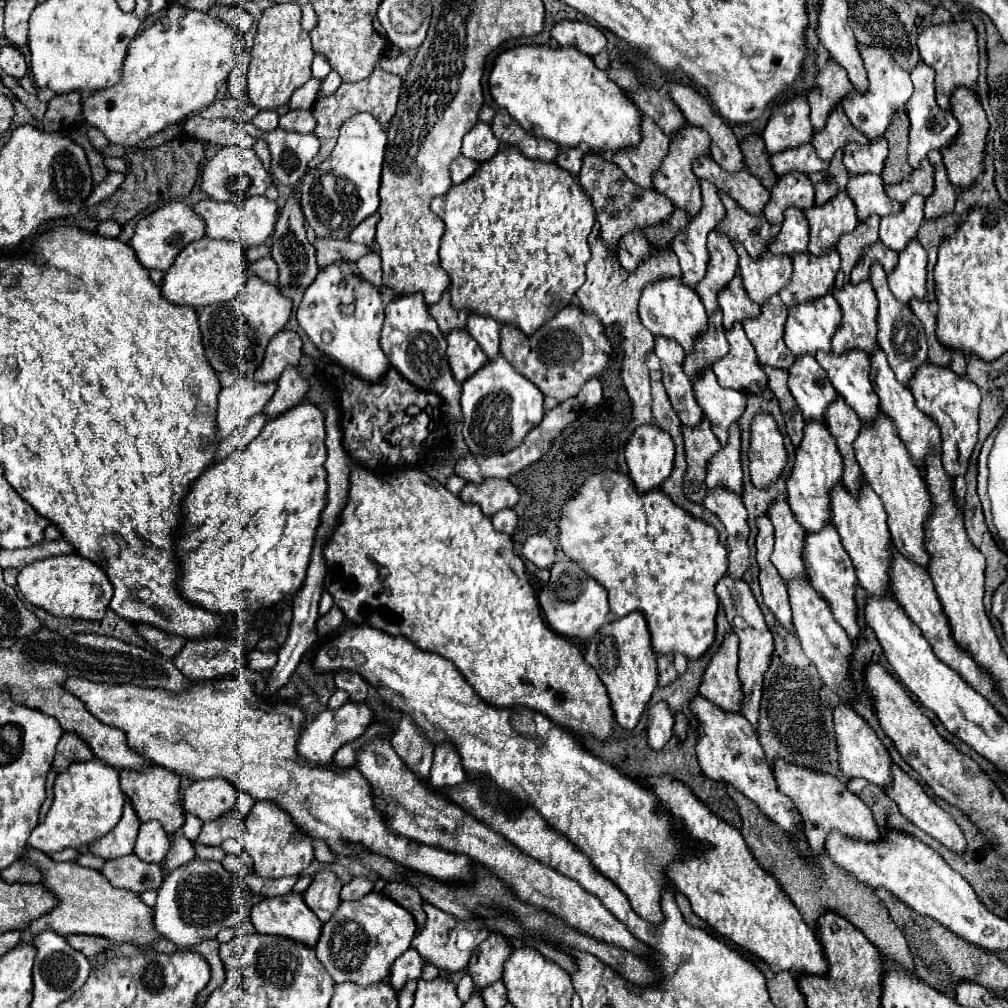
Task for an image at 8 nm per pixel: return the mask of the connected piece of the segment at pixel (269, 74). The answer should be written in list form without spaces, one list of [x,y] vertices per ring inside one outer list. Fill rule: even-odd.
[[[275,4],[267,8],[257,24],[251,64],[247,72],[247,92],[251,104],[259,110],[277,110],[285,106],[291,94],[311,78],[313,48],[309,34],[301,28],[301,8],[297,4]]]

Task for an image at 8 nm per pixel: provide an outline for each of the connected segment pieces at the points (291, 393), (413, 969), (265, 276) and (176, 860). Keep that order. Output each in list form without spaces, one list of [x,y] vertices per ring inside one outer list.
[[[287,368],[281,378],[277,380],[277,390],[273,394],[273,398],[269,400],[269,404],[263,408],[263,414],[273,420],[279,414],[287,412],[289,408],[293,408],[295,404],[299,404],[305,398],[307,392],[307,384],[299,372],[299,368]]]
[[[409,948],[403,956],[399,956],[391,968],[391,980],[389,982],[391,982],[393,990],[399,994],[407,980],[411,980],[411,978],[419,980],[423,964],[427,964],[427,962],[413,948]]]
[[[271,256],[261,258],[257,262],[251,262],[249,264],[249,274],[255,274],[257,278],[261,278],[265,282],[277,284],[277,264],[275,264],[275,260]]]
[[[177,832],[175,836],[171,836],[171,848],[169,848],[167,858],[165,858],[167,870],[179,868],[183,862],[189,862],[193,858],[195,858],[195,852],[193,852],[191,840],[187,840],[181,832]]]

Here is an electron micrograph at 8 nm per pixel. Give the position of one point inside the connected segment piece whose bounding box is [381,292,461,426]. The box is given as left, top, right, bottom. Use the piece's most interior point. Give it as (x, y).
(411, 338)

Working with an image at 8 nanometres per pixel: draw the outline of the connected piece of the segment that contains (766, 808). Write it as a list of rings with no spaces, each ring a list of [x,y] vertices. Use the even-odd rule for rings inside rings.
[[[701,694],[691,698],[689,708],[699,722],[699,728],[697,728],[699,736],[697,736],[695,750],[703,772],[713,780],[733,784],[739,792],[743,792],[749,800],[753,800],[759,806],[759,810],[765,816],[769,816],[769,820],[773,820],[777,826],[781,826],[787,834],[795,838],[795,832],[803,830],[801,816],[793,800],[789,800],[789,796],[779,792],[777,782],[773,778],[771,764],[765,760],[763,748],[749,720],[737,712],[725,712],[723,708],[717,708],[713,702],[707,702],[705,698],[701,698]]]

